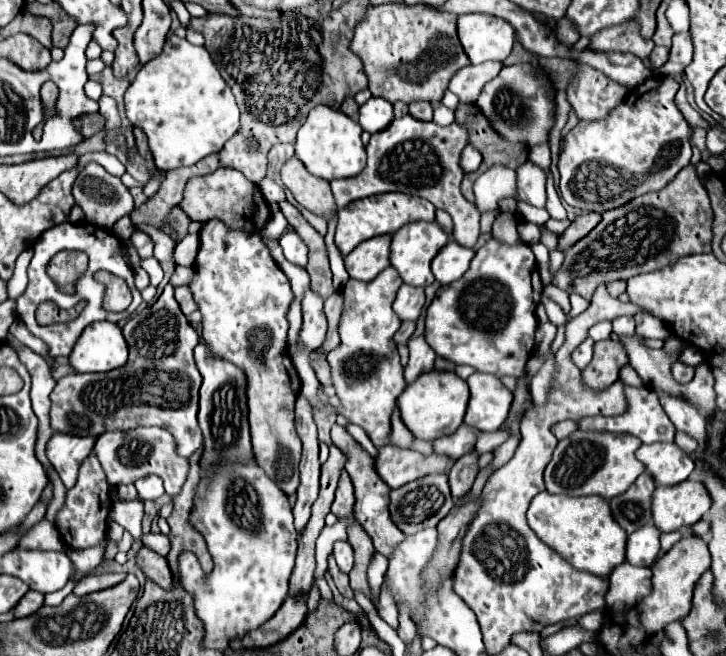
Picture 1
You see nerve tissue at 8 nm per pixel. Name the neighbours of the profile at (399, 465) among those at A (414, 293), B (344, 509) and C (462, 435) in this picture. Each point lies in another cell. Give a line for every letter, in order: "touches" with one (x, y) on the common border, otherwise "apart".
A: apart
B: apart
C: touches (445, 455)

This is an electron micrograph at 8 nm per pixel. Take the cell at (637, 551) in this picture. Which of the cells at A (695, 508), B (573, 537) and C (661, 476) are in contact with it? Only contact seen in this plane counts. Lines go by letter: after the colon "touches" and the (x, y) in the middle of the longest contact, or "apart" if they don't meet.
A: touches (657, 527)
B: touches (625, 547)
C: apart

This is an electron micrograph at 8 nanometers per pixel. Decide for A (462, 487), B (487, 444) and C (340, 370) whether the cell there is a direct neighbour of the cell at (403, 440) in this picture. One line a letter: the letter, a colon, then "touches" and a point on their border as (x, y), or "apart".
A: apart
B: apart
C: touches (390, 423)

